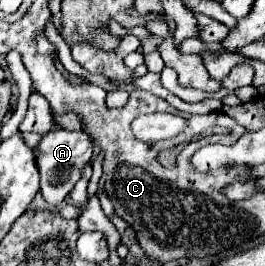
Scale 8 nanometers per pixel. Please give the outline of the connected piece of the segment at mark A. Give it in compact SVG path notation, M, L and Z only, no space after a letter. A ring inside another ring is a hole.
M58 129L42 137L42 141L34 147L34 155L38 161L38 171L42 175L42 195L48 207L56 209L56 205L60 205L66 199L66 195L76 185L76 181L82 177L82 167L92 161L94 151L92 151L92 141L84 131L74 133L74 131Z

